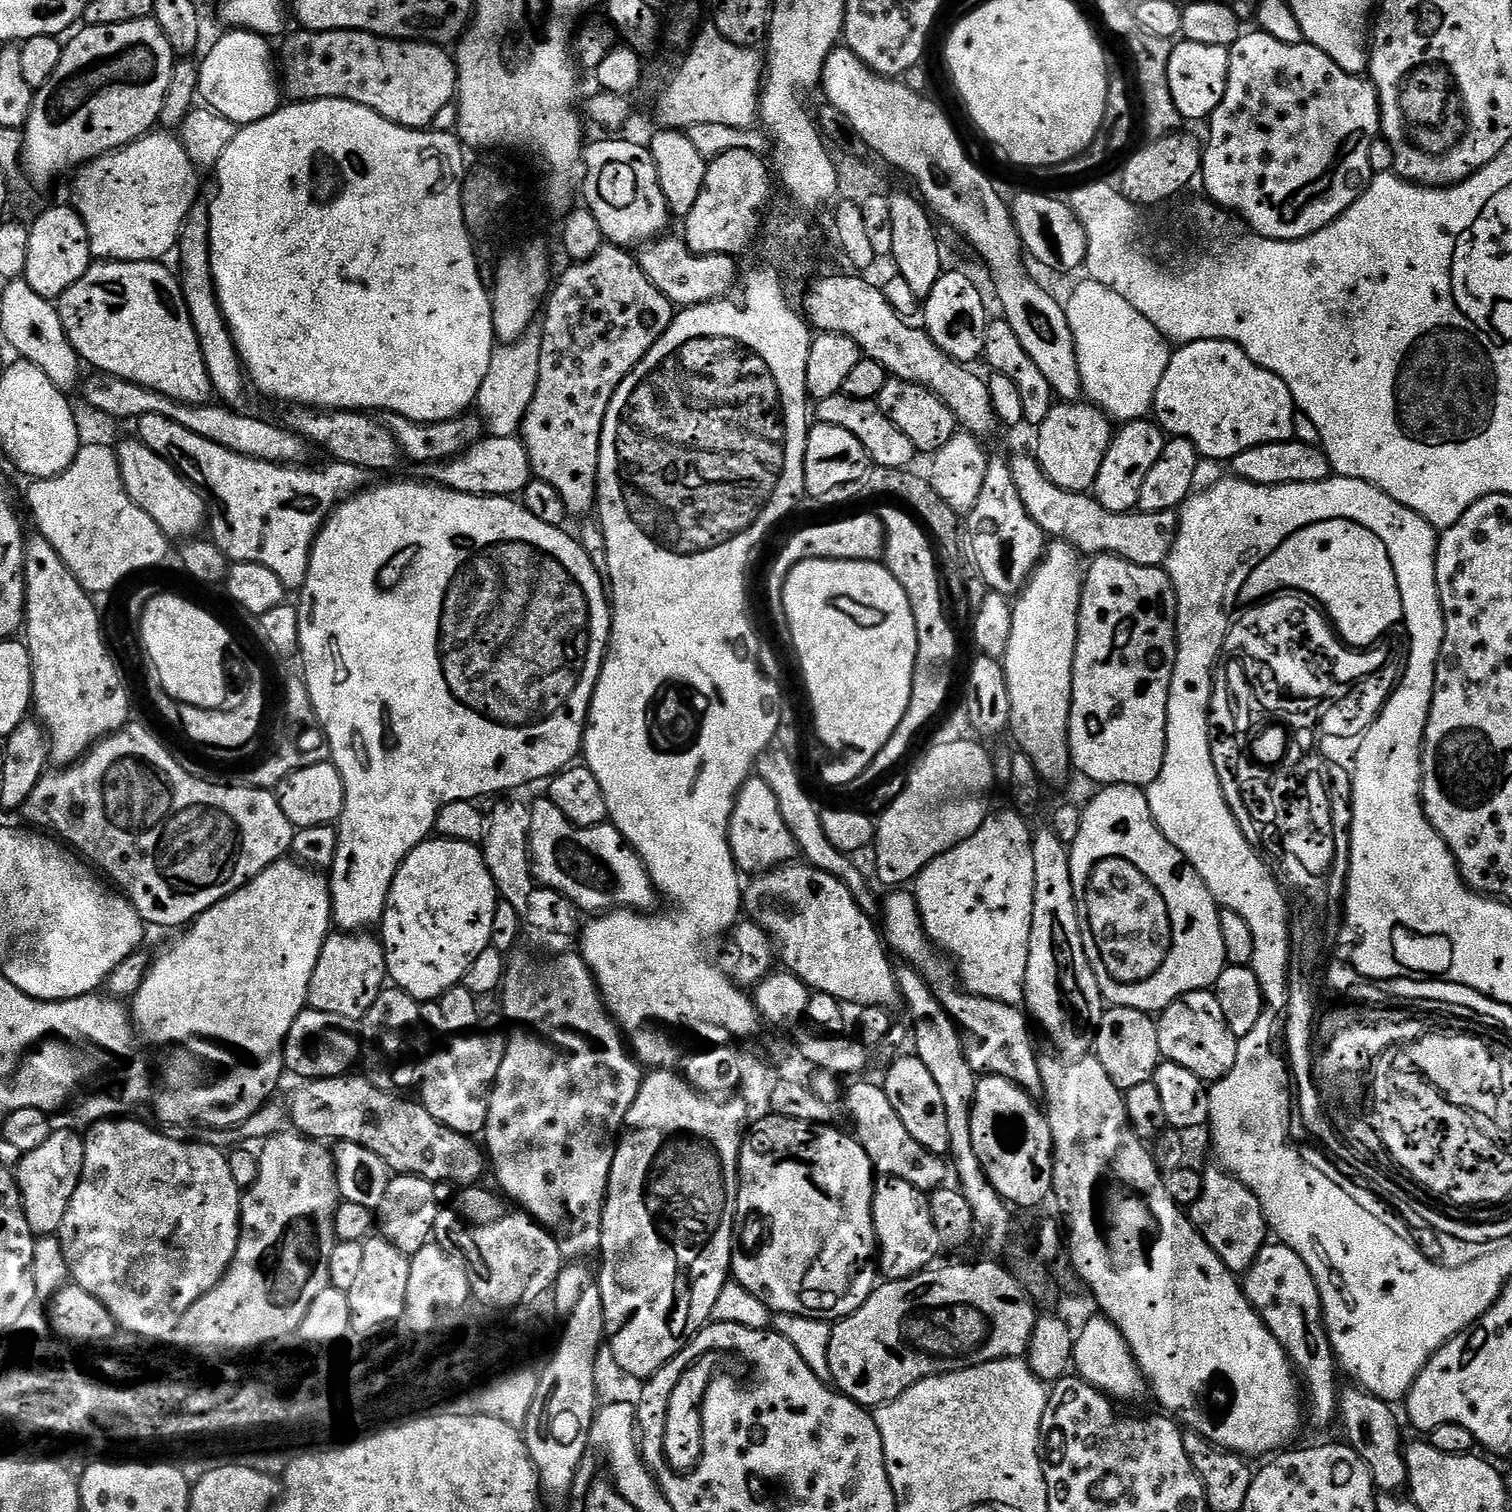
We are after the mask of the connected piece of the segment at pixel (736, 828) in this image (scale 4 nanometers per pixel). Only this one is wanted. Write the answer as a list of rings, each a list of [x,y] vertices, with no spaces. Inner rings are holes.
[[[749,776],[736,795],[736,805],[732,807],[728,823],[728,841],[737,869],[744,874],[759,874],[769,868],[779,868],[797,855],[794,838],[782,818],[782,810],[778,810],[778,798],[774,798],[774,790],[770,790],[760,776]]]

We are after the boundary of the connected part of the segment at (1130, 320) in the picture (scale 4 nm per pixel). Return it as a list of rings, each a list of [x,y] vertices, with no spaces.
[[[1085,278],[1069,294],[1064,314],[1072,335],[1083,395],[1113,421],[1147,417],[1156,383],[1168,365],[1169,341],[1130,306],[1123,294],[1114,294],[1114,290],[1091,278]]]

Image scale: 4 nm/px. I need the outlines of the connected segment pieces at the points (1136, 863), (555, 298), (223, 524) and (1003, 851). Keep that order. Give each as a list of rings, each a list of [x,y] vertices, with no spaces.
[[[1109,784],[1101,787],[1099,791],[1100,793],[1088,805],[1083,805],[1080,813],[1080,828],[1071,837],[1068,854],[1082,946],[1094,970],[1094,978],[1100,987],[1100,995],[1109,1005],[1159,1014],[1186,994],[1211,989],[1215,985],[1218,974],[1222,974],[1222,970],[1226,967],[1218,905],[1208,892],[1208,887],[1201,882],[1200,875],[1189,866],[1183,854],[1156,829],[1156,823],[1152,820],[1152,815],[1148,813],[1148,797],[1143,787],[1135,784]]]
[[[608,242],[605,243],[603,248],[599,248],[589,260],[577,260],[567,266],[569,268],[561,274],[560,281],[557,284],[555,281],[554,287],[546,297],[546,307],[542,312],[544,332],[542,331],[540,336],[540,365],[538,366],[536,389],[534,390],[534,398],[530,398],[530,406],[526,410],[524,420],[520,424],[518,436],[526,446],[526,454],[530,458],[533,477],[542,482],[550,482],[550,486],[554,486],[554,490],[558,490],[569,517],[575,518],[575,516],[586,515],[588,511],[591,513],[596,507],[598,454],[600,453],[600,435],[606,418],[606,410],[610,406],[610,402],[621,382],[631,374],[634,366],[638,366],[638,362],[642,362],[642,358],[654,346],[656,339],[671,326],[674,306],[668,301],[666,294],[662,294],[662,290],[658,290],[658,286],[654,286],[654,282],[650,282],[650,278],[646,278],[642,266],[627,247]]]
[[[146,413],[135,421],[135,435],[154,454],[167,460],[193,488],[206,497],[206,520],[212,524],[210,538],[223,550],[229,561],[258,562],[258,566],[266,566],[266,570],[274,570],[278,578],[282,578],[282,586],[286,590],[299,590],[304,587],[308,573],[308,556],[312,553],[312,544],[320,532],[320,527],[336,508],[336,505],[356,495],[369,483],[370,476],[365,469],[347,464],[341,460],[332,460],[321,468],[309,466],[281,466],[265,460],[255,460],[237,452],[218,446],[218,442],[210,442],[202,438],[202,434],[194,434],[194,430],[186,430],[186,426],[178,426],[170,418],[162,414]]]
[[[996,812],[985,815],[983,824],[976,829],[976,833],[967,836],[958,846],[951,848],[946,854],[934,858],[920,871],[914,881],[914,895],[916,904],[920,907],[920,918],[924,923],[924,932],[937,949],[949,952],[956,959],[954,971],[965,992],[974,996],[990,998],[1003,1004],[1020,1006],[1024,1003],[1024,979],[1026,978],[1026,962],[1028,961],[1028,939],[1030,938],[1030,922],[1034,908],[1034,850],[1032,849],[1033,829],[1016,812]]]

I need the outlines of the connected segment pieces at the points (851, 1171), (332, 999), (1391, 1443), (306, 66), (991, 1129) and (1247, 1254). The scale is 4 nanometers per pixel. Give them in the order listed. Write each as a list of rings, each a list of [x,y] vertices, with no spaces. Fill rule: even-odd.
[[[770,1115],[764,1121],[751,1125],[740,1146],[740,1189],[736,1195],[736,1227],[732,1237],[731,1275],[758,1302],[762,1302],[773,1313],[786,1316],[805,1316],[811,1320],[835,1322],[854,1314],[870,1298],[872,1289],[878,1283],[878,1268],[874,1263],[877,1255],[876,1231],[872,1221],[872,1194],[874,1191],[874,1169],[866,1150],[860,1145],[855,1135],[839,1132],[832,1124],[811,1124],[801,1120],[791,1120]]]
[[[336,930],[324,939],[322,954],[318,954],[318,966],[314,966],[314,974],[308,987],[308,1004],[311,1007],[338,1014],[349,1022],[364,1019],[385,987],[388,974],[384,945],[377,937],[375,940],[372,934],[368,930]]]
[[[1358,1386],[1341,1387],[1338,1392],[1338,1420],[1344,1427],[1343,1439],[1360,1456],[1366,1466],[1368,1479],[1381,1493],[1396,1494],[1405,1487],[1406,1477],[1401,1453],[1396,1452],[1396,1420],[1389,1401],[1371,1396]],[[1400,1488],[1400,1489],[1399,1489]]]
[[[341,30],[339,32],[305,32],[296,33],[278,52],[278,60],[284,63],[282,70],[282,88],[287,99],[292,102],[301,100],[343,100],[345,98],[358,102],[367,108],[373,108],[382,118],[404,128],[427,129],[435,115],[447,103],[454,100],[458,92],[456,83],[456,62],[451,55],[443,52],[436,42],[419,40],[381,39],[370,32]]]
[[[984,1074],[977,1079],[970,1114],[970,1142],[974,1144],[978,1162],[982,1162],[982,1170],[986,1170],[986,1178],[990,1178],[990,1186],[1017,1209],[1036,1208],[1052,1196],[1052,1135],[1047,1115],[1041,1109],[1039,1112],[1035,1104],[1033,1097],[1006,1078]]]
[[[1212,1166],[1208,1173],[1203,1173],[1200,1196],[1190,1205],[1190,1219],[1202,1239],[1210,1246],[1210,1250],[1233,1274],[1248,1271],[1266,1240],[1266,1225],[1260,1203],[1244,1184],[1219,1166]]]

